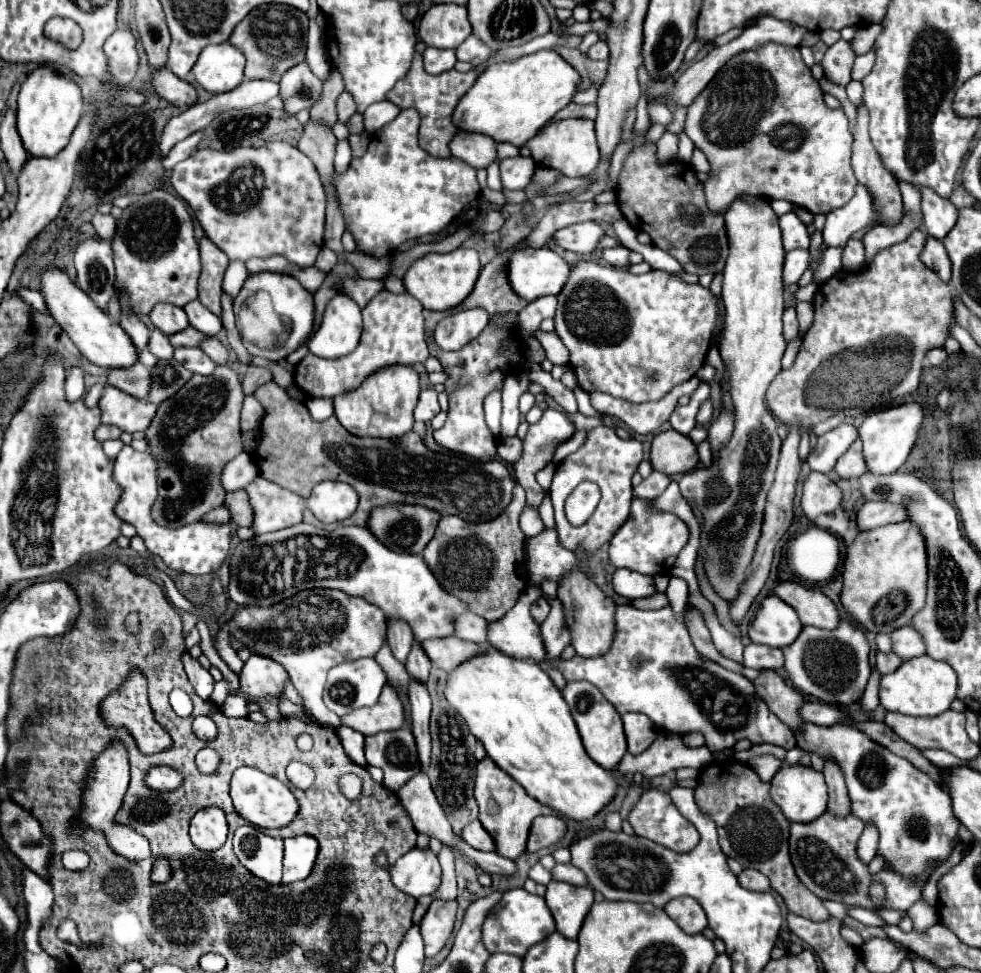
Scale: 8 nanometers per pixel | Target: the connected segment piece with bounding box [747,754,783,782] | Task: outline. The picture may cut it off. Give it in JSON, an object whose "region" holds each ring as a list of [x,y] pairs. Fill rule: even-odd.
{"region":[[[771,754],[755,756],[755,758],[751,758],[747,764],[753,766],[753,770],[757,772],[757,776],[759,776],[761,780],[765,780],[765,782],[771,782],[771,778],[775,776],[775,772],[783,766],[783,762],[777,760],[775,756],[771,756]]]}

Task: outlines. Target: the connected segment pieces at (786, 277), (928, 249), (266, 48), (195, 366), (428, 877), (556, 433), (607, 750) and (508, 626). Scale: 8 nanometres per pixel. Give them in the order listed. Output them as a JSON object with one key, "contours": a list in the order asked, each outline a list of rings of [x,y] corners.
{"contours":[[[[793,250],[785,254],[785,264],[783,264],[783,282],[785,286],[795,284],[801,274],[805,272],[809,264],[809,252],[807,250]]],[[[927,238],[925,250],[921,254],[921,260],[925,266],[929,266],[943,282],[951,280],[951,260],[947,256],[947,250],[941,240],[937,238]]],[[[263,4],[253,8],[233,30],[229,42],[237,46],[245,58],[245,78],[267,78],[273,82],[279,82],[281,76],[293,68],[295,64],[301,64],[305,60],[307,50],[307,30],[309,30],[309,18],[305,12],[285,6],[285,4]]],[[[179,346],[175,348],[175,360],[179,364],[183,364],[187,370],[195,372],[195,374],[203,374],[209,376],[215,370],[215,364],[209,356],[205,356],[205,352],[201,348],[187,348],[187,346]]],[[[431,848],[409,850],[389,872],[393,884],[413,898],[433,894],[441,884],[441,866]]],[[[547,408],[543,412],[543,418],[537,422],[537,424],[531,424],[529,426],[529,432],[527,436],[523,438],[523,452],[521,452],[521,458],[517,462],[513,462],[513,472],[515,472],[515,478],[519,482],[519,486],[525,488],[527,492],[527,504],[529,506],[539,506],[543,496],[545,496],[545,490],[537,484],[535,480],[535,474],[545,468],[549,462],[551,462],[551,456],[555,452],[555,448],[563,442],[567,442],[571,436],[575,434],[575,424],[569,420],[569,416],[561,410],[553,410],[553,408]]],[[[589,682],[567,684],[563,690],[563,698],[571,708],[571,716],[577,722],[577,728],[583,738],[583,746],[585,746],[587,754],[599,766],[605,766],[607,770],[615,770],[617,764],[621,762],[623,754],[627,752],[627,742],[625,742],[623,722],[621,722],[619,712],[607,702],[607,698],[597,690],[597,686],[589,684]]],[[[527,588],[513,610],[505,614],[505,618],[497,622],[489,622],[489,644],[507,654],[519,658],[545,658],[545,644],[539,632],[539,624],[531,616],[533,604],[533,588]]]]}

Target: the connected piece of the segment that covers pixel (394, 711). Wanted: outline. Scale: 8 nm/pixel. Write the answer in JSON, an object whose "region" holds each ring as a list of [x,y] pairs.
{"region":[[[385,686],[375,706],[355,710],[353,714],[347,714],[341,720],[343,726],[349,726],[369,736],[383,730],[399,730],[405,724],[405,708],[395,690],[391,690],[391,686]]]}

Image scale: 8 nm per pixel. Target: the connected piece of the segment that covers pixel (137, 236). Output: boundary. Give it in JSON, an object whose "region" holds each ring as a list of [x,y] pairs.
{"region":[[[153,190],[135,198],[119,218],[113,252],[117,286],[127,288],[137,314],[149,314],[159,302],[185,306],[197,298],[197,274],[201,272],[199,248],[191,214],[181,198],[165,190]]]}

